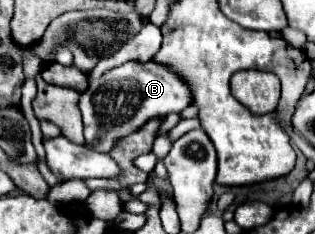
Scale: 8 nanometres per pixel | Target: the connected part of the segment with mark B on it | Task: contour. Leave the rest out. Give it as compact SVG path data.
M127 62L125 66L117 66L105 72L101 80L89 84L89 90L81 94L79 100L85 124L85 144L97 152L109 154L121 138L137 132L145 122L187 108L187 90L189 88L175 74L169 74L169 70L157 66L155 62Z

